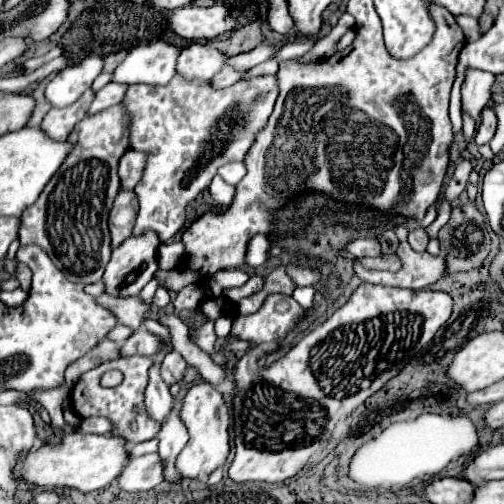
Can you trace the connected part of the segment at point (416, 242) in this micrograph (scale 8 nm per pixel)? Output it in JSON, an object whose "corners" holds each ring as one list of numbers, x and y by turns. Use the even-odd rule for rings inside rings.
{"corners":[[418,227,418,229,410,231,408,241,410,241,410,245,412,245,412,249,414,249,414,251,424,251,424,249,426,249,426,245,428,245,426,229,424,229,424,227]]}

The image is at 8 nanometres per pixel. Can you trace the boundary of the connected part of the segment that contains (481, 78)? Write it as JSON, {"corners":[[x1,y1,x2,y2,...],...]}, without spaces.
{"corners":[[470,69,462,87,462,113,470,115,474,121,480,119,482,109,490,103,492,99,492,83,494,75,478,69]]}

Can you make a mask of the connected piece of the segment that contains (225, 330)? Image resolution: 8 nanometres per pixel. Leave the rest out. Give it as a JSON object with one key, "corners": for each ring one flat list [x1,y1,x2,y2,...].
{"corners":[[224,313,222,315,222,318,218,319,215,322,215,333,218,335,218,337,220,337,220,339,222,339,222,337,228,337,233,321,231,317,234,317,231,315,231,313]]}

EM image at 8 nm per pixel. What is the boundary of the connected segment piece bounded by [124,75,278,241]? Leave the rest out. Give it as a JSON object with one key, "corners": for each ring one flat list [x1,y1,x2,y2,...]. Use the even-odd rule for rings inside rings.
{"corners":[[174,75,170,85,130,85,124,97,128,113,132,115,130,123,130,147,144,151,148,155,142,181,134,187,140,211,136,219,134,233,154,229,160,235,160,241,174,237,184,223,184,209,192,203,214,179,218,169,232,161,244,161,248,149,254,145,254,137,266,127,270,113,274,111,274,101,278,97,276,75,258,75,246,81,238,81,226,89,214,89,212,81,182,81],[212,137,220,137,220,149,212,145,212,155,206,157,206,143,212,143]]}

